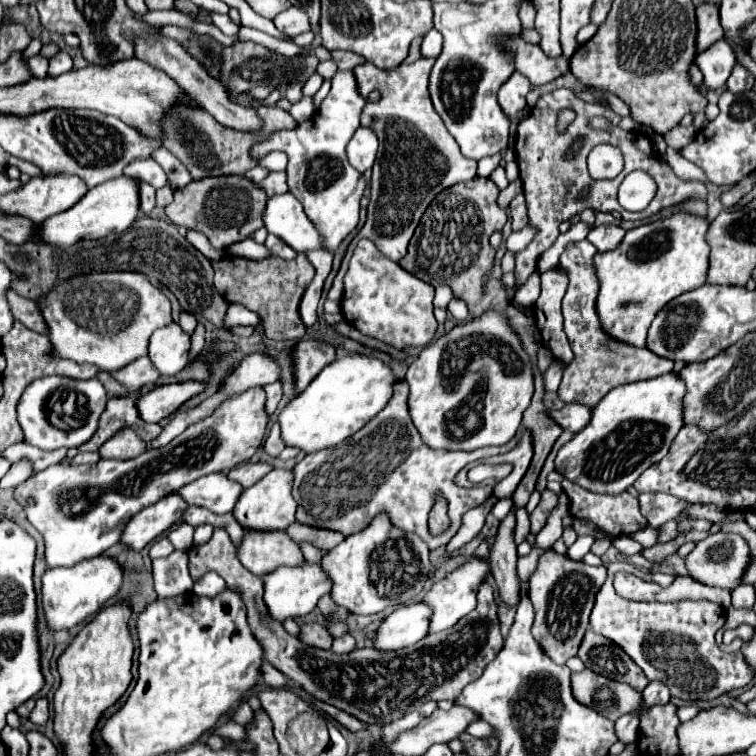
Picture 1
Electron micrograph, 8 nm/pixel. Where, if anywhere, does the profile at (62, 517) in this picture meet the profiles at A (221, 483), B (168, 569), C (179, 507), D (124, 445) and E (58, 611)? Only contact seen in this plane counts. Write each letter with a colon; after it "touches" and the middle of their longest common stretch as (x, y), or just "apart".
A: touches (201, 476)
B: apart
C: touches (141, 511)
D: touches (124, 459)
E: touches (77, 563)

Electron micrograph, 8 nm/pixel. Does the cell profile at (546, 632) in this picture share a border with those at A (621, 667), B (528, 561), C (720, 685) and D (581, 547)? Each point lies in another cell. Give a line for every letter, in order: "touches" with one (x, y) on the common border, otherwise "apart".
A: touches (581, 641)
B: touches (537, 565)
C: touches (601, 586)
D: touches (573, 559)

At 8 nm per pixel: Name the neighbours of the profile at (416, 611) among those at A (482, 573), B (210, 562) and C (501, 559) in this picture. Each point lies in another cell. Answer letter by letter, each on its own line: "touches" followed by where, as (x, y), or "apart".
A: touches (432, 612)
B: touches (399, 649)
C: apart

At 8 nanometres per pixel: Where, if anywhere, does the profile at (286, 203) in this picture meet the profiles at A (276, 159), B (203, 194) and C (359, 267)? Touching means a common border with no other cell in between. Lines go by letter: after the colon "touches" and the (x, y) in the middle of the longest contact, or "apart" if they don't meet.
A: apart
B: touches (263, 212)
C: apart

